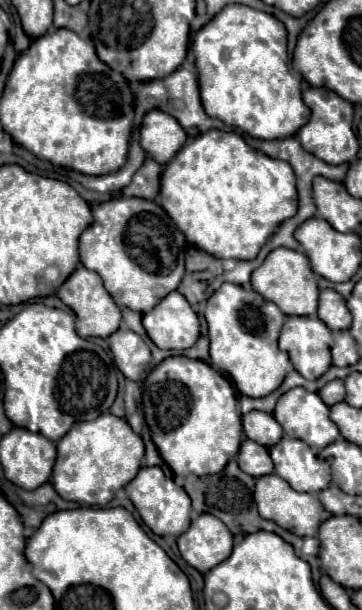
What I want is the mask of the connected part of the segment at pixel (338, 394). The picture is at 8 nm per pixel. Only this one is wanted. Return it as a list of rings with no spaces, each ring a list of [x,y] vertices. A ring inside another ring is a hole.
[[[334,379],[334,381],[326,383],[326,385],[318,391],[318,395],[322,397],[322,401],[324,401],[328,407],[332,407],[332,405],[344,401],[344,397],[346,397],[344,381],[342,381],[342,379]]]

